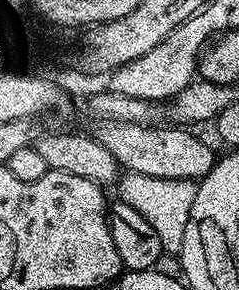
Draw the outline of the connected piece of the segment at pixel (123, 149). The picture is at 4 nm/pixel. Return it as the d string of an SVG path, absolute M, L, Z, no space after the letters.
M102 120L101 126L95 130L95 136L111 155L115 155L118 166L122 170L138 173L139 175L155 175L155 179L187 179L198 182L202 177L208 175L218 159L218 154L205 141L196 137L196 132L185 127L168 127L169 129L156 129L156 124L141 124L139 122L121 122Z

